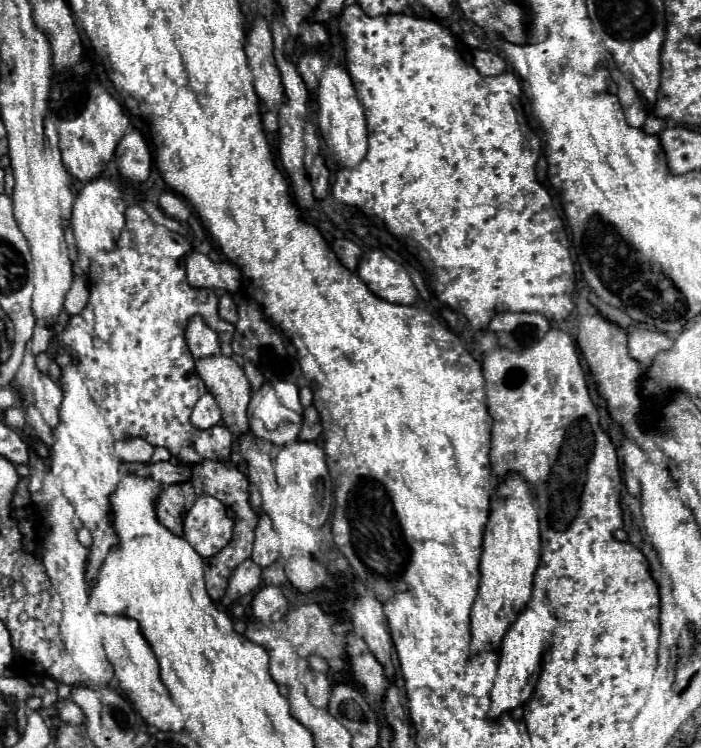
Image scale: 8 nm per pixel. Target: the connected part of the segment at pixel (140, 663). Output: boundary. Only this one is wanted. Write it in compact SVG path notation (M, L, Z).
M100 615L98 623L100 623L100 633L104 637L106 655L114 665L114 673L120 681L120 687L126 693L126 697L134 703L142 719L160 731L182 731L184 717L180 709L172 703L168 689L160 681L158 663L154 661L154 655L150 653L146 639L142 637L142 633L138 633L138 623L130 621L128 617L106 617L106 615Z

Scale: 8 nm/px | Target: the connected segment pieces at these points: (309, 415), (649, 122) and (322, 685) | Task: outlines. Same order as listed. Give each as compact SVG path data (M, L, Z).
M310 405L304 409L304 421L300 431L300 441L314 441L322 433L322 423L318 417L318 411Z
M652 115L646 117L646 123L644 123L644 127L642 127L642 131L648 133L648 135L656 135L656 133L660 133L662 129L664 129L664 121L658 119L658 117L652 117Z
M308 671L306 673L306 693L308 693L308 699L312 705L326 707L328 699L330 699L330 683L328 683L326 675Z

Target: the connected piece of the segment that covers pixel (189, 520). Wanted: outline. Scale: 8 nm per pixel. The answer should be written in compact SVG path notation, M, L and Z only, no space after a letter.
M198 495L182 519L182 537L200 557L212 557L232 539L234 521L226 517L226 507L210 495Z

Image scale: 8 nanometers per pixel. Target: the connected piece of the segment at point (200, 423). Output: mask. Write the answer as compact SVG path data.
M204 393L198 399L198 403L192 409L190 421L198 429L208 429L208 427L214 427L220 423L220 407L218 407L212 393Z

